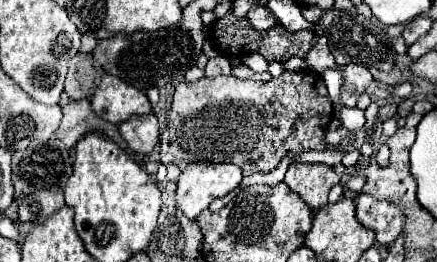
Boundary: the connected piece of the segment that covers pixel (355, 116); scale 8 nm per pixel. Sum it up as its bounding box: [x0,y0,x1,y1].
[337,105,365,131]

